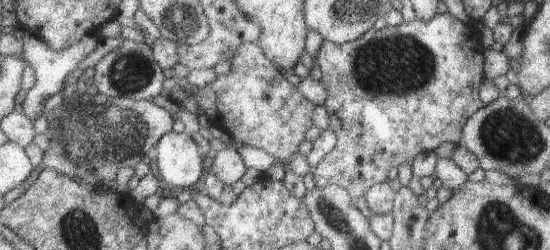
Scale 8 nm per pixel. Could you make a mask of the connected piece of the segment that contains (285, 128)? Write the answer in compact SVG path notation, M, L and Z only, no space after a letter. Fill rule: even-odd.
M243 43L238 51L230 58L232 69L229 74L218 75L216 79L204 87L197 87L192 96L196 104L204 111L203 118L209 120L211 126L221 129L245 145L263 149L276 156L283 162L285 168L288 160L297 150L299 144L303 144L303 132L307 128L313 128L311 124L311 112L315 104L305 100L296 86L291 86L285 79L283 71L275 66L274 61L263 52L258 43Z

